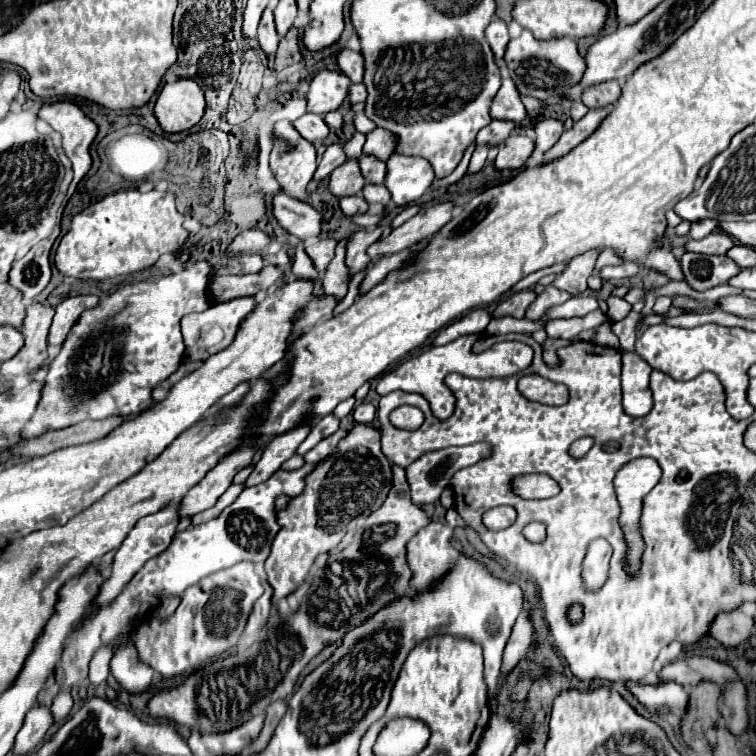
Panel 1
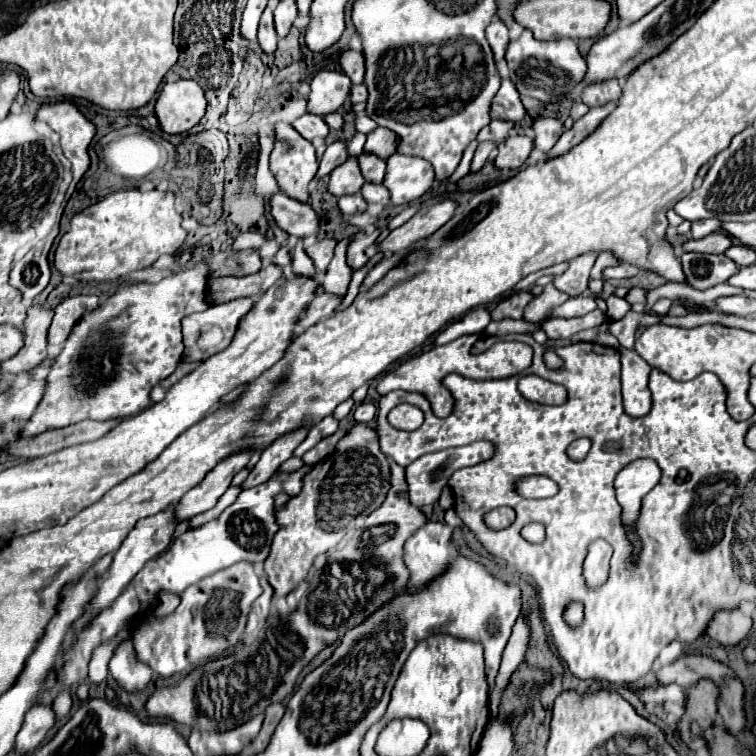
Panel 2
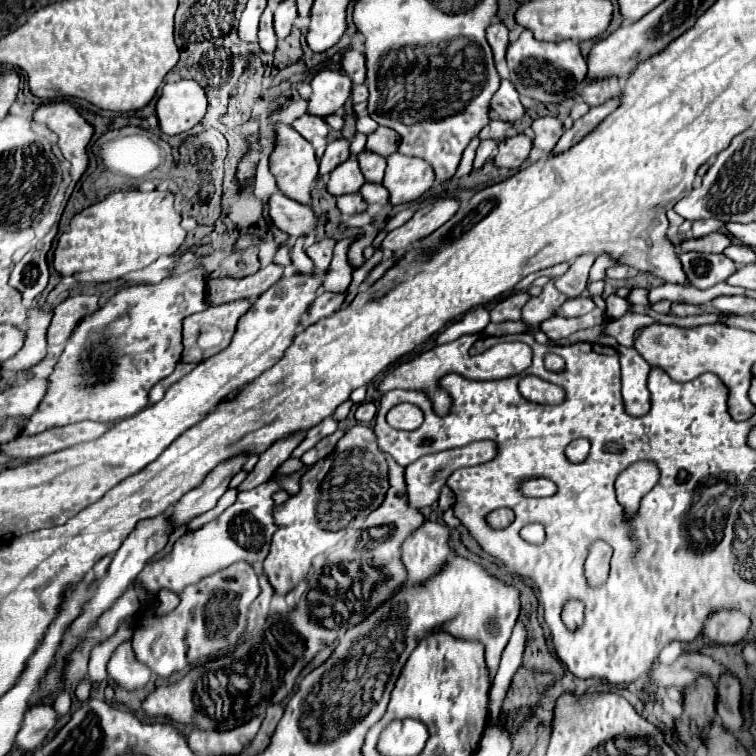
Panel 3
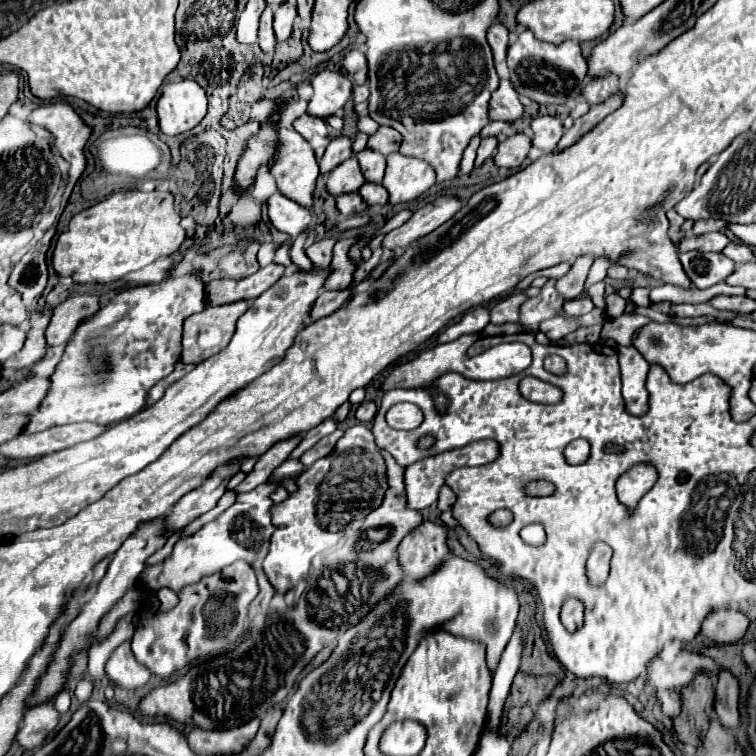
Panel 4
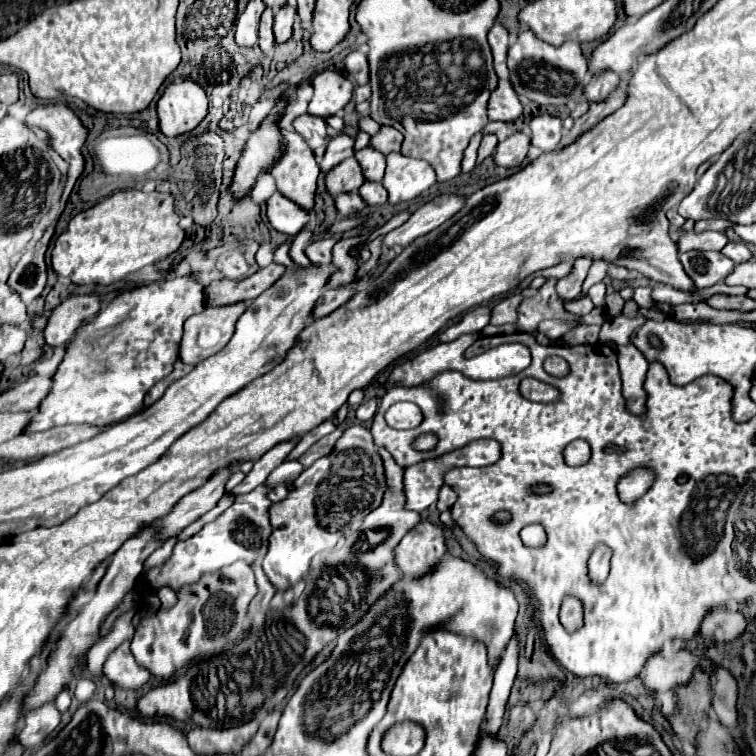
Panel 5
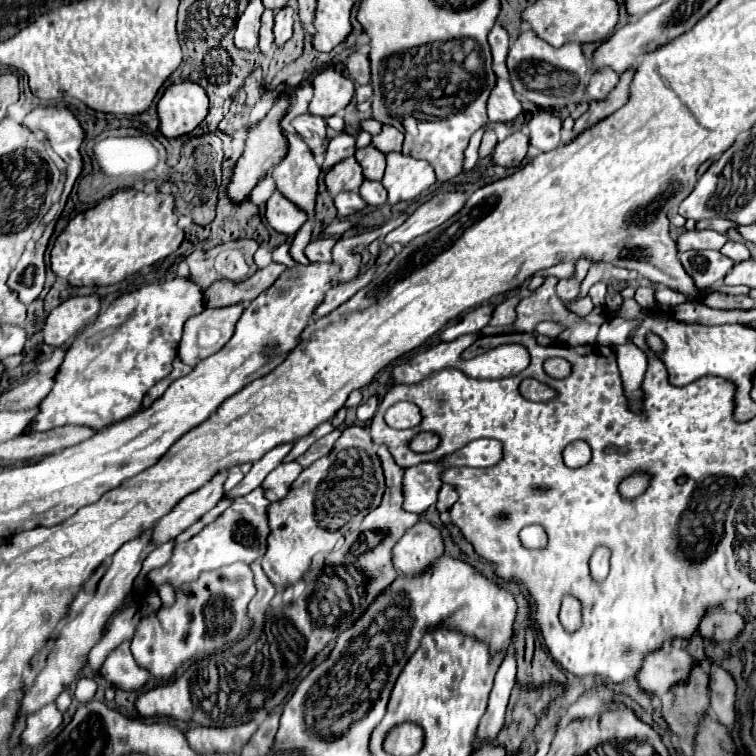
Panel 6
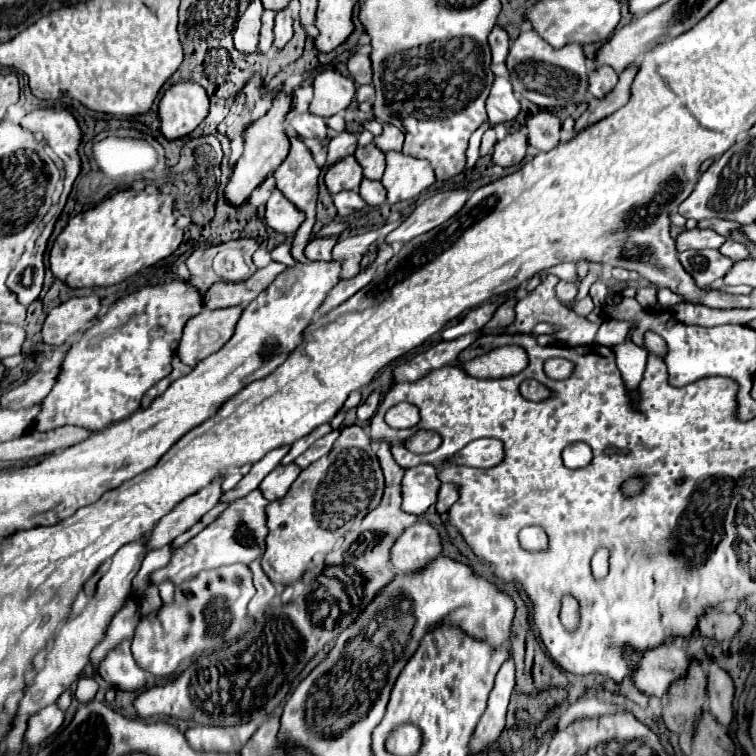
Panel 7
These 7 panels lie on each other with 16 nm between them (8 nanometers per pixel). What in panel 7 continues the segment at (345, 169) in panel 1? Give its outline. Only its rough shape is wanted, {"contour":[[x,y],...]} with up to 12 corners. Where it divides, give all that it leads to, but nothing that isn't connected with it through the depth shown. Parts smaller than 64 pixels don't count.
{"contour":[[354,156],[328,168],[324,182],[332,194],[356,190],[362,168]]}

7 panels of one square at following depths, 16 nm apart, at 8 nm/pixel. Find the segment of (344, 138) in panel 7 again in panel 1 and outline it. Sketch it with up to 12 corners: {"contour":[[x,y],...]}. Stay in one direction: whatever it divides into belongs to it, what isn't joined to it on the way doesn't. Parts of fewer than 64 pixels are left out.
{"contour":[[342,142],[330,144],[318,164],[314,180],[324,180],[346,162]]}

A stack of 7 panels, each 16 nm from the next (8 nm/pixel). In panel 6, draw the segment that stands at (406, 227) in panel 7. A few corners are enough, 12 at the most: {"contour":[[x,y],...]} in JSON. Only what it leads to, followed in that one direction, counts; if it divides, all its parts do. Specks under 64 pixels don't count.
{"contour":[[442,192],[420,204],[384,244],[408,244],[452,218],[468,194]]}

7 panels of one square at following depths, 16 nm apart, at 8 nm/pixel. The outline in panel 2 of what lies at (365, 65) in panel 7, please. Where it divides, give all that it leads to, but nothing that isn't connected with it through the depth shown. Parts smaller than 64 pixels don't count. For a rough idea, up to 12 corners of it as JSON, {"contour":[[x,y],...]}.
{"contour":[[346,50],[340,56],[342,70],[354,84],[364,82],[364,54]]}

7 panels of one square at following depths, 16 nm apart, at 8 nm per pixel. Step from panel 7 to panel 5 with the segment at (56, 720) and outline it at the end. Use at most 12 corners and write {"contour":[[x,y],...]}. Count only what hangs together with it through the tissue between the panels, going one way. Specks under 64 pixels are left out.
{"contour":[[46,704],[24,718],[18,742],[42,746],[58,728],[62,714]]}

